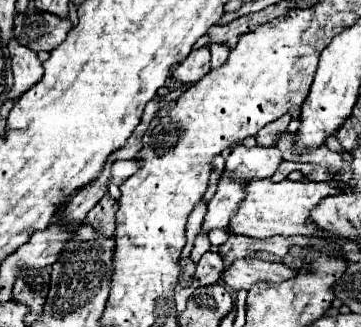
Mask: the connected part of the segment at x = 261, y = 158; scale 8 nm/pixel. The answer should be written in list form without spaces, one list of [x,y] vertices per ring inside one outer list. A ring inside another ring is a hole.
[[[236,145],[232,149],[232,153],[226,159],[226,171],[224,177],[218,181],[218,191],[214,195],[214,199],[208,203],[208,211],[202,223],[202,233],[208,233],[210,229],[226,229],[230,215],[234,215],[234,211],[238,211],[238,205],[244,197],[244,183],[250,179],[264,179],[264,177],[272,177],[278,169],[278,165],[282,163],[282,153],[276,147],[244,147],[244,145]]]

